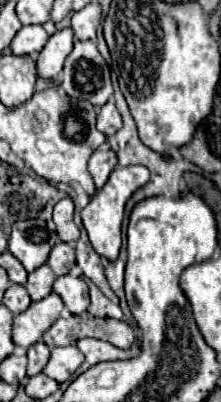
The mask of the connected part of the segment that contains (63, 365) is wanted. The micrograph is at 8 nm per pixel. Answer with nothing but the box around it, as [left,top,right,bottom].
[42,345,84,383]

